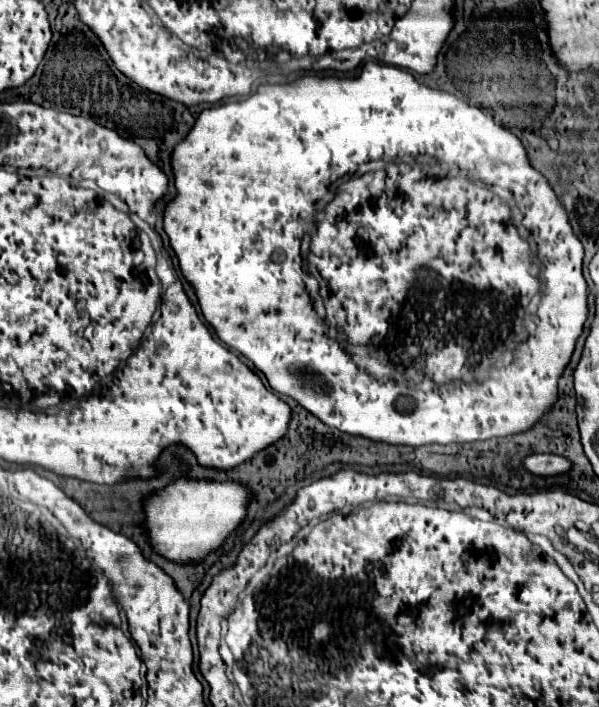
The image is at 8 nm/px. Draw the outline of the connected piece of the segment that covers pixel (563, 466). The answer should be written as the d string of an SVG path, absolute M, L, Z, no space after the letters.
M529 454L527 458L523 458L523 466L537 476L555 476L567 472L571 468L571 462L555 454Z

